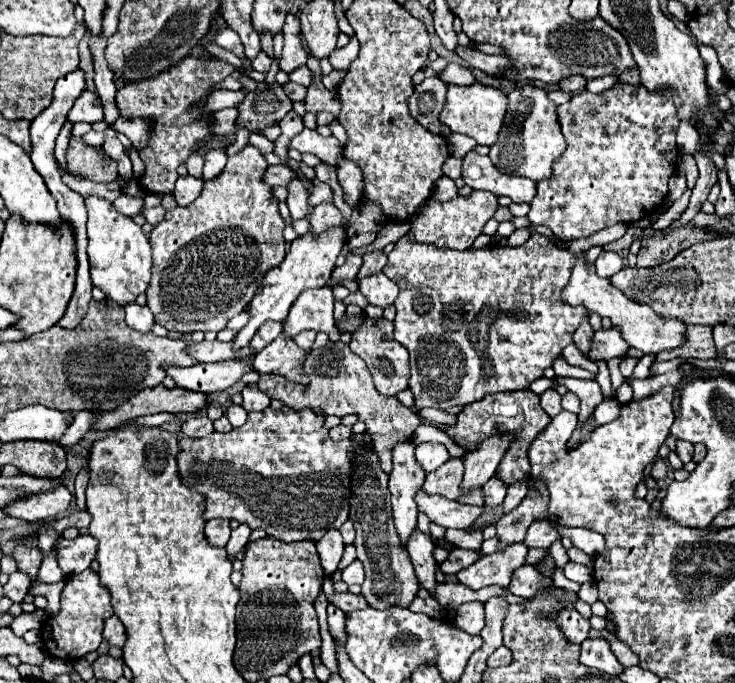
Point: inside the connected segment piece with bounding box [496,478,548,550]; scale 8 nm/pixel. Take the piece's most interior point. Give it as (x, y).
(512, 527)

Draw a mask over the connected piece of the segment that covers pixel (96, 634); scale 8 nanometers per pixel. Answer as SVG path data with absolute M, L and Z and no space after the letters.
M84 570L72 578L68 578L62 590L62 610L58 616L50 616L42 628L42 642L52 656L74 660L82 658L88 652L94 652L102 642L102 628L106 618L110 618L110 592L100 584L100 578L94 570Z

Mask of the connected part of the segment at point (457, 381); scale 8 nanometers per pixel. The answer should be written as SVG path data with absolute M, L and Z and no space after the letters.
M532 234L522 246L512 248L512 246L498 246L498 244L490 244L482 250L476 248L468 248L464 252L458 250L450 250L450 248L436 248L432 244L420 244L412 238L402 236L394 250L388 254L388 264L384 266L384 274L388 274L388 278L392 282L398 284L400 294L394 302L396 306L396 318L394 318L394 340L400 342L408 354L410 354L410 392L414 394L414 406L418 410L422 408L438 408L438 410L448 410L454 406L466 406L472 402L482 400L486 394L494 394L494 392L504 392L504 390L526 390L530 386L532 380L540 378L542 372L546 368L552 366L552 362L556 360L556 356L560 356L562 348L568 346L572 342L572 334L578 328L578 324L582 322L582 318L586 316L586 308L582 306L570 306L564 304L564 300L560 300L560 292L564 290L564 284L568 284L570 280L570 272L572 272L572 264L576 264L576 256L568 250L562 250L558 246L552 244L550 238L542 236L542 234Z

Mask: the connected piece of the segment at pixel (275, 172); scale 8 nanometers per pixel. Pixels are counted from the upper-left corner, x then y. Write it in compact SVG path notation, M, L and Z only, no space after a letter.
M270 166L266 170L264 182L270 186L288 186L288 180L292 180L292 168L290 166Z

